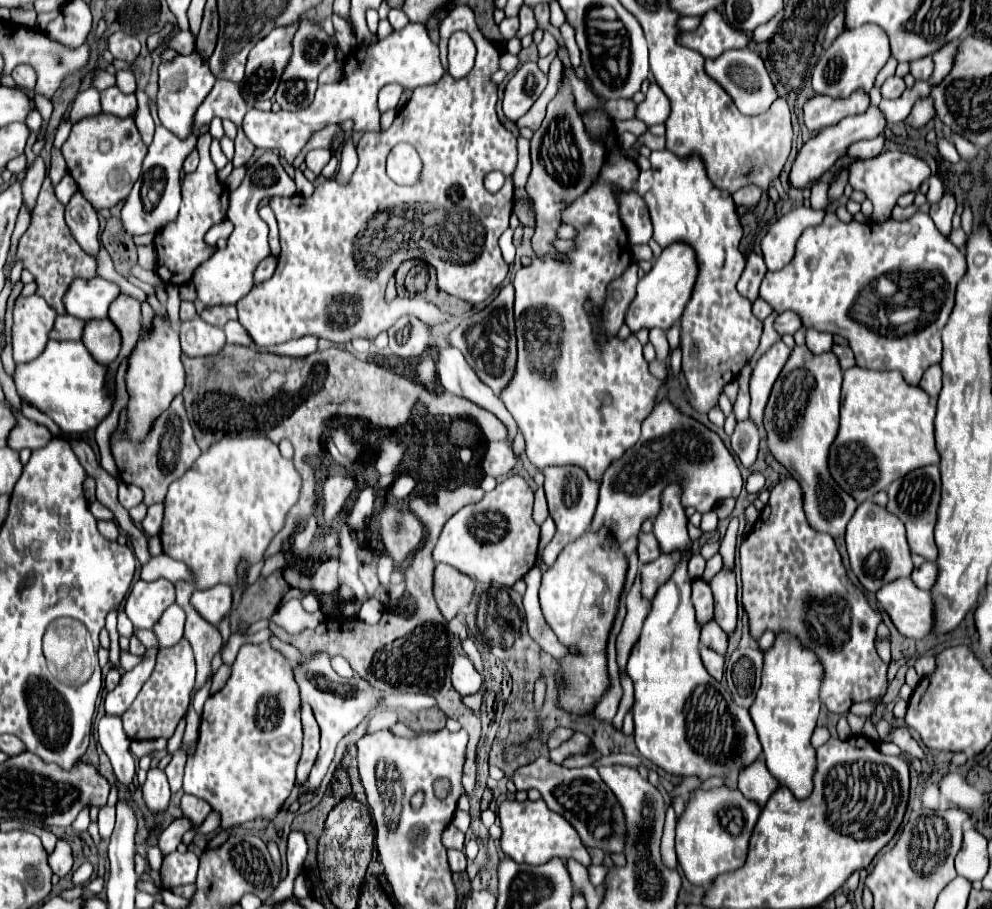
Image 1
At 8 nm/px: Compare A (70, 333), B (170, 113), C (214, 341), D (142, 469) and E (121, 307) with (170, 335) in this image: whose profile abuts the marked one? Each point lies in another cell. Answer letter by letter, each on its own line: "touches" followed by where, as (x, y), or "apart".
A: apart
B: apart
C: touches (179, 339)
D: touches (150, 424)
E: touches (134, 346)

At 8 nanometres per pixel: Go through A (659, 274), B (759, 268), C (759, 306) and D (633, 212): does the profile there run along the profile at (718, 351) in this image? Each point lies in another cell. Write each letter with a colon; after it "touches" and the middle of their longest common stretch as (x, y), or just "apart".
A: touches (696, 270)
B: touches (738, 280)
C: touches (754, 314)
D: touches (649, 214)

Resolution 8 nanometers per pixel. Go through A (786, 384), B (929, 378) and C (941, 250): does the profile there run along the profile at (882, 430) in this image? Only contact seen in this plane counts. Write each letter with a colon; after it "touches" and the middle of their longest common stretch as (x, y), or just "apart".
A: touches (833, 441)
B: touches (926, 393)
C: touches (888, 370)

